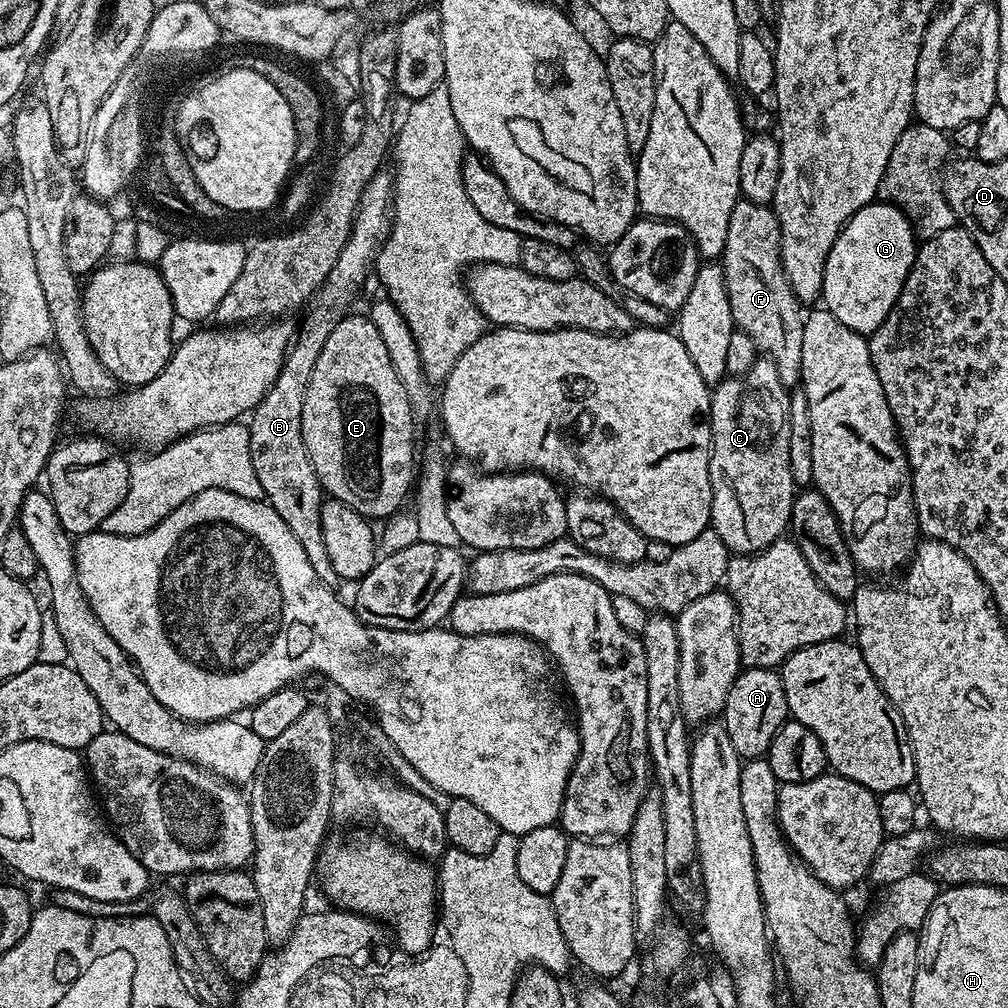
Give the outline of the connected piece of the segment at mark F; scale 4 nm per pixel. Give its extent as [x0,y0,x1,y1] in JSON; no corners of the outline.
[722,198,805,389]

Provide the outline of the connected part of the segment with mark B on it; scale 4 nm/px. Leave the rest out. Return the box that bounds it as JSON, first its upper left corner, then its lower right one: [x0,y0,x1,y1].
[248,171,394,586]

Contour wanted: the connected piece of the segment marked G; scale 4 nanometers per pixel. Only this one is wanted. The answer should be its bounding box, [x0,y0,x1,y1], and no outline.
[822,202,918,334]

